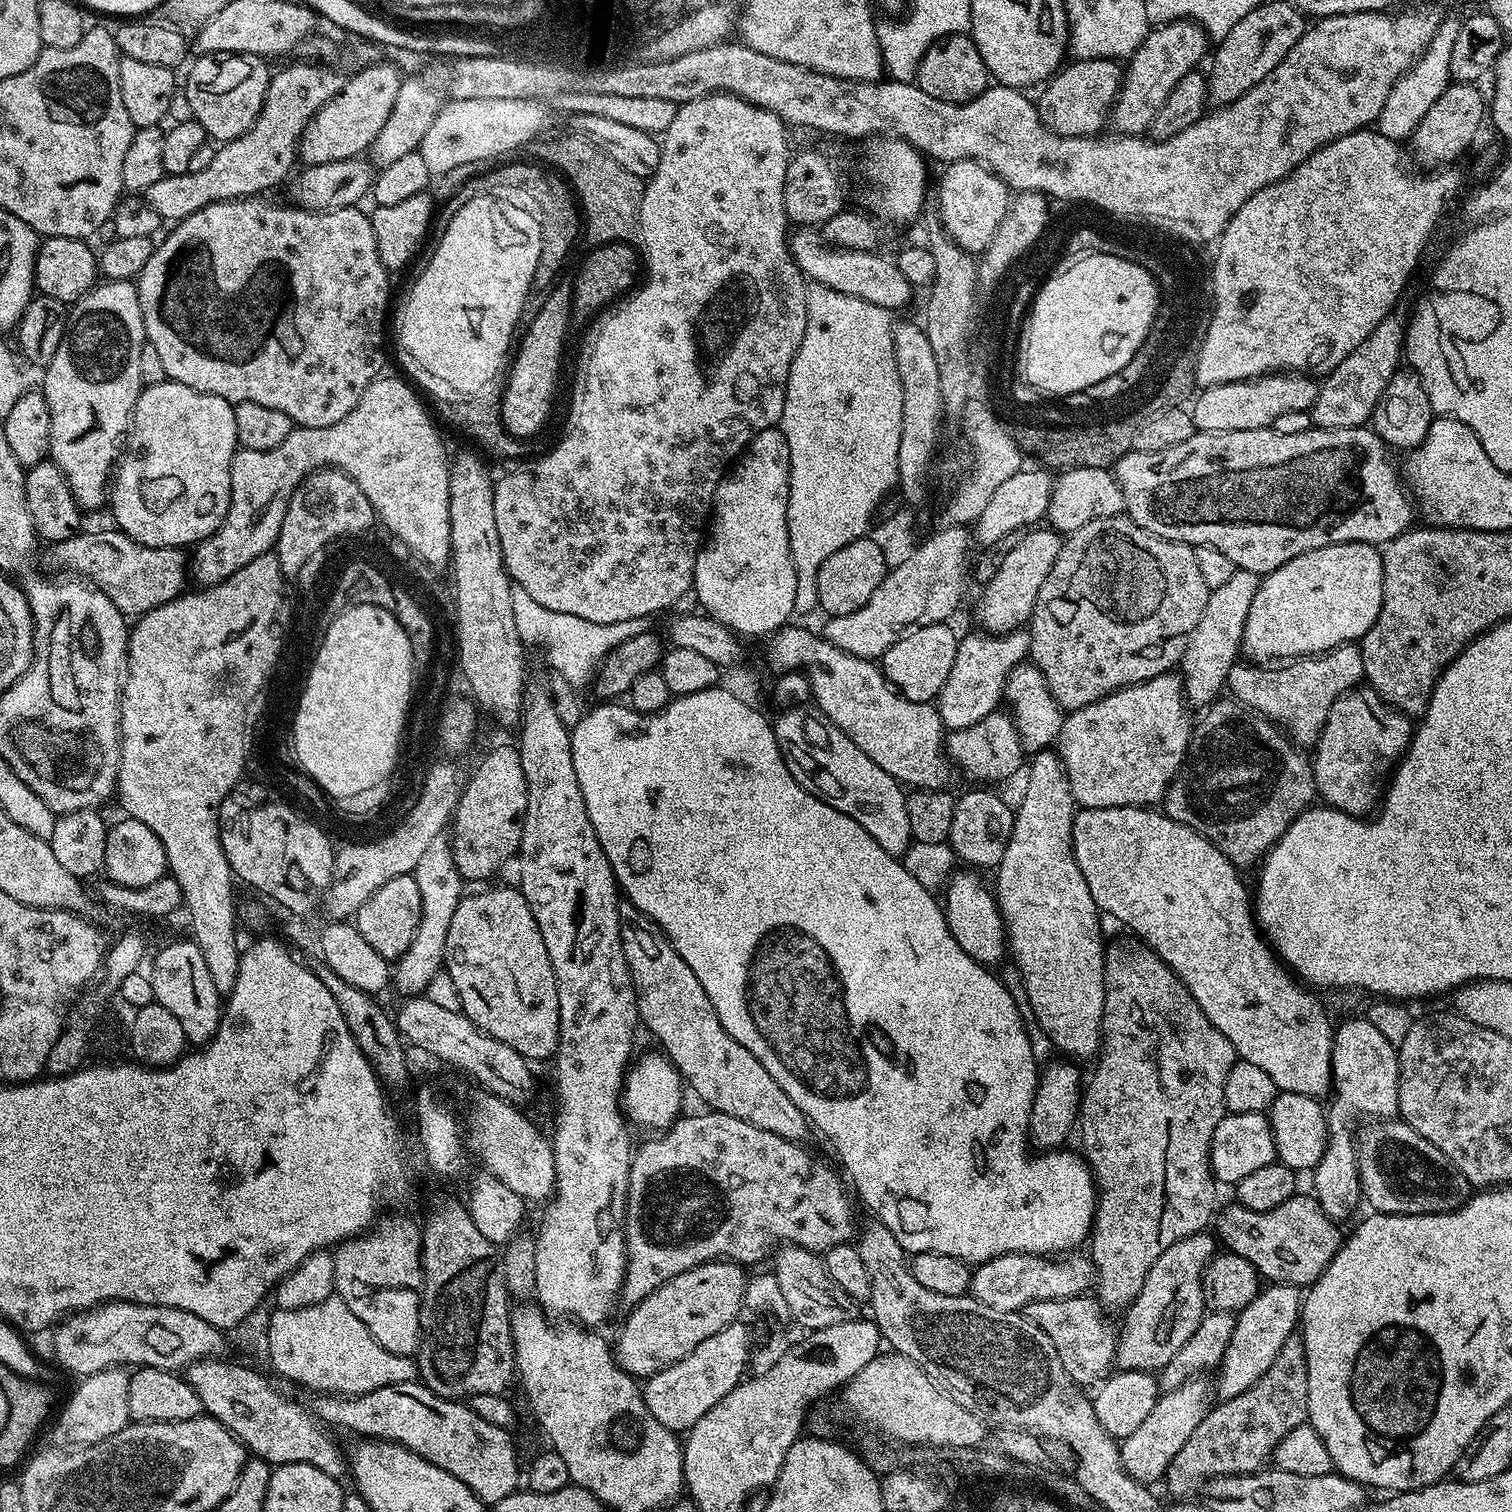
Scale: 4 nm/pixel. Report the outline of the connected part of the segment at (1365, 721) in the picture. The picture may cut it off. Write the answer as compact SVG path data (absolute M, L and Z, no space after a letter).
M1357 686L1340 696L1338 702L1330 706L1330 714L1326 714L1322 734L1316 739L1310 756L1319 799L1327 807L1336 808L1350 816L1367 817L1367 812L1381 803L1394 769L1407 752L1408 745L1412 743L1413 731L1413 721L1397 708L1388 705L1373 688Z

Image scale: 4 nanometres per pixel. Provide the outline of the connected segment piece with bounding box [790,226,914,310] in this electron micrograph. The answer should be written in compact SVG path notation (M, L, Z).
M808 226L791 233L790 247L794 262L811 283L830 286L830 290L862 298L874 306L882 306L889 310L904 308L912 300L914 287L899 270L897 261L879 256L879 251L851 252L845 248L825 246L821 233Z

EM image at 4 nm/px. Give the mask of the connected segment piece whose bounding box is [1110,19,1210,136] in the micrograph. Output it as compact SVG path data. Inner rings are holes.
M1174 20L1153 27L1138 50L1127 61L1120 81L1120 93L1112 105L1110 128L1121 136L1139 136L1147 133L1154 122L1154 114L1162 110L1162 102L1170 98L1170 90L1186 78L1186 74L1199 69L1204 51L1210 48L1209 35L1195 20Z

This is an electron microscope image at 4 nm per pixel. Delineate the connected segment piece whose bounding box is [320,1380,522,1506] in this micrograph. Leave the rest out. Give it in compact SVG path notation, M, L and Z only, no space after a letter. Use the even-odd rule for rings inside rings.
M411 1380L382 1386L361 1396L328 1394L320 1404L320 1416L336 1428L357 1432L360 1438L393 1440L434 1462L442 1470L454 1474L458 1482L466 1482L483 1504L493 1506L502 1498L517 1491L522 1480L522 1464L516 1457L513 1433L506 1428L490 1426L467 1403L447 1400L423 1382Z

